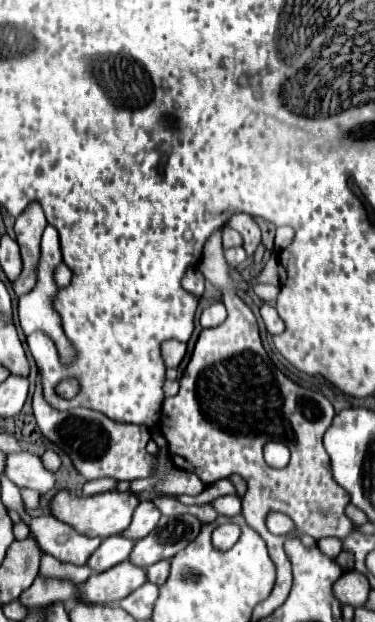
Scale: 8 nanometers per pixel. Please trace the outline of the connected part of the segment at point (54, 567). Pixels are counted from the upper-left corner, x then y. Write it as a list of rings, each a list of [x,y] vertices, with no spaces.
[[[44,554],[40,560],[39,574],[44,578],[56,578],[56,580],[76,580],[86,582],[92,570],[88,566],[76,566],[76,564],[64,564],[52,558],[49,554]]]

